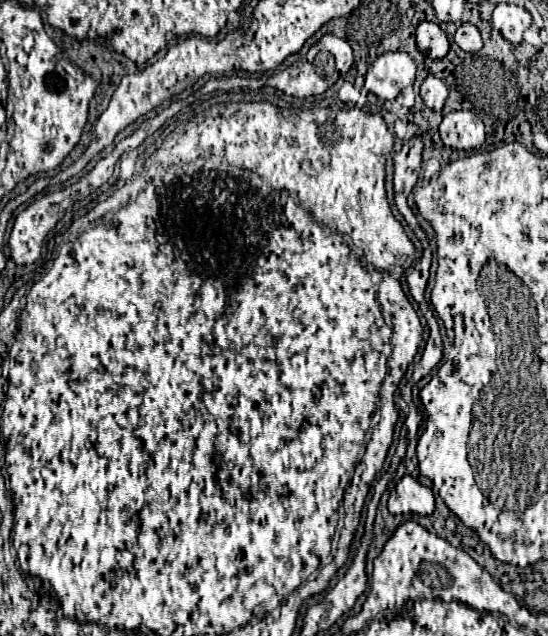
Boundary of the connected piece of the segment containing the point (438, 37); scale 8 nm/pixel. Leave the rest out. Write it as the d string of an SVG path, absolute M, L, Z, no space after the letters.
M424 21L416 27L416 45L424 55L432 59L444 57L450 49L450 41L446 33L436 23L430 23L430 21Z

